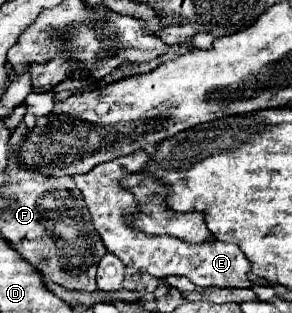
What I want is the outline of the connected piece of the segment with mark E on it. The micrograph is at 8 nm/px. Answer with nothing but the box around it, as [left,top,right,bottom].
[74,151,252,287]

